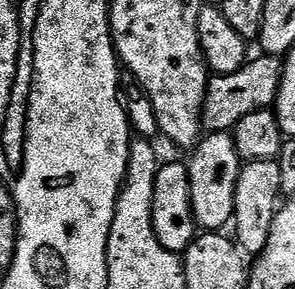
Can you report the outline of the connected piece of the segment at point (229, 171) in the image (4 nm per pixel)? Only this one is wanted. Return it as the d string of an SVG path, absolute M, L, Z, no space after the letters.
M230 131L207 132L196 143L190 153L191 160L186 161L189 174L189 194L195 215L195 223L207 232L219 232L232 223L235 214L235 195L237 178L241 167L241 157L235 137Z

